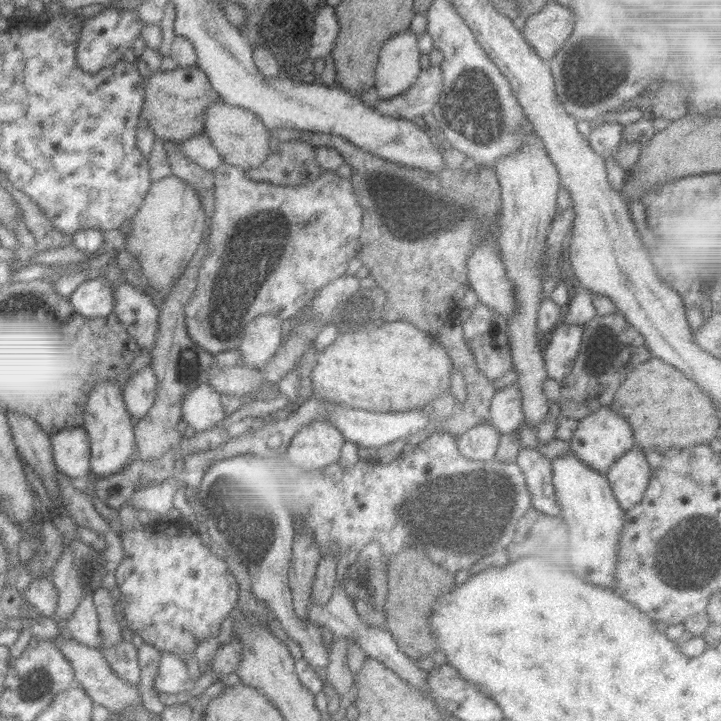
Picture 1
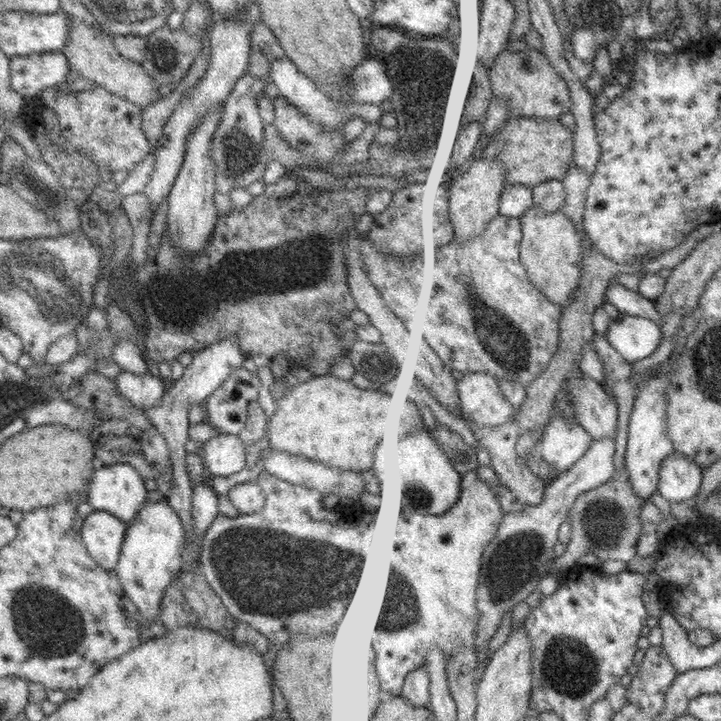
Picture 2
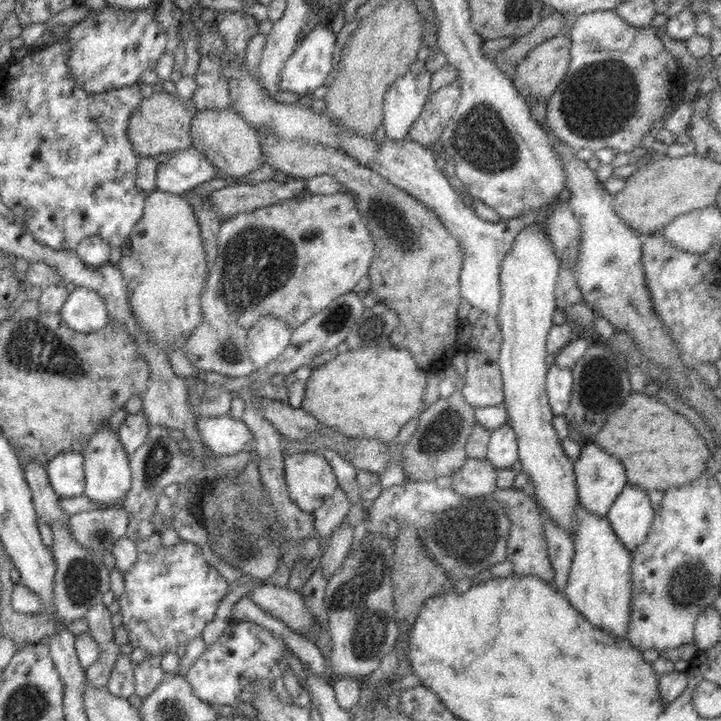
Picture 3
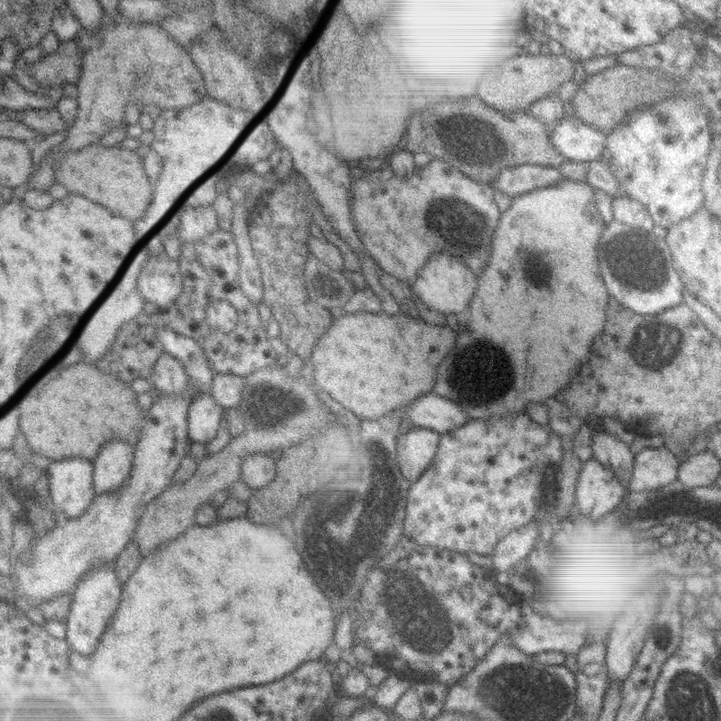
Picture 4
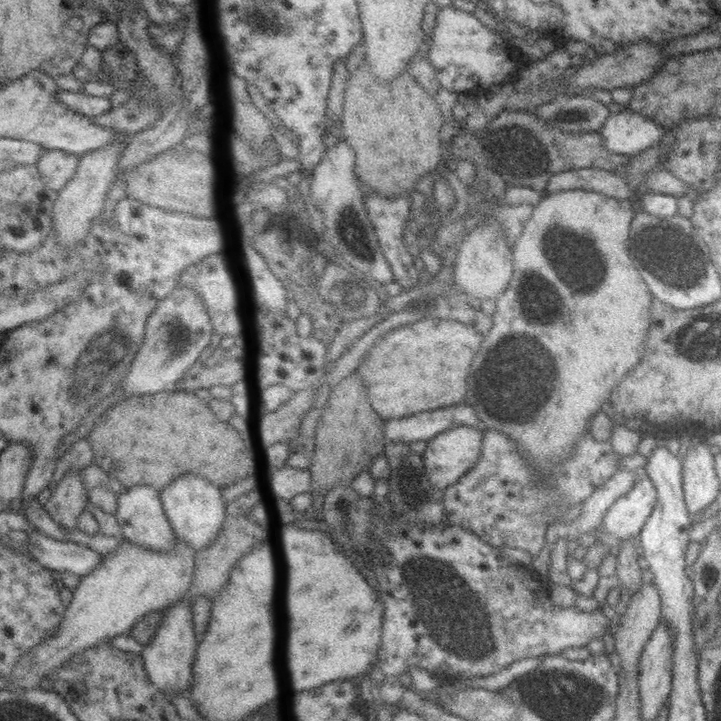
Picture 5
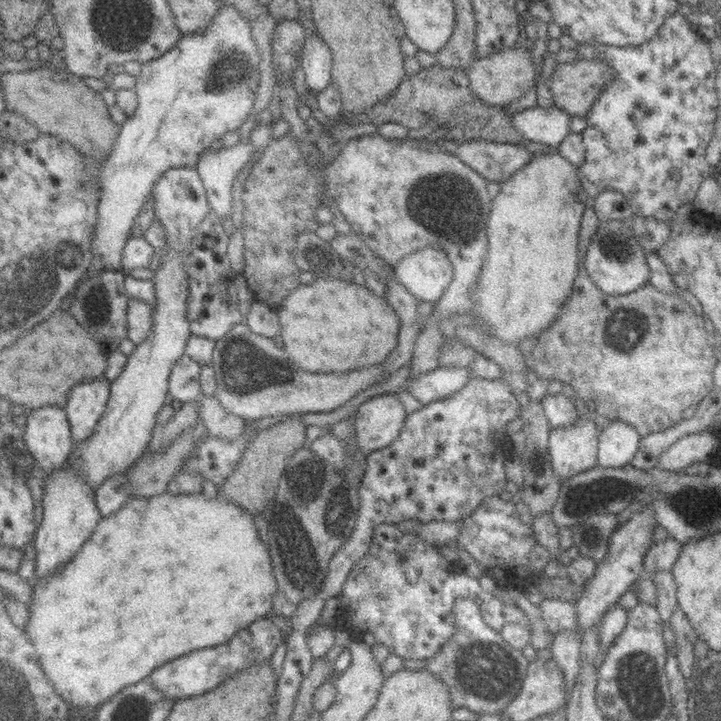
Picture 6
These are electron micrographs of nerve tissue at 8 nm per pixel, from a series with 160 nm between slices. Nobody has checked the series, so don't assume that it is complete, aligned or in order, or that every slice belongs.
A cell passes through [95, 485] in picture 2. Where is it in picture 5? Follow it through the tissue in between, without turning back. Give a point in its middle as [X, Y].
[194, 504]

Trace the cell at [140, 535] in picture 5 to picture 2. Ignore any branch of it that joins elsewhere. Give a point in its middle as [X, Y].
[104, 533]

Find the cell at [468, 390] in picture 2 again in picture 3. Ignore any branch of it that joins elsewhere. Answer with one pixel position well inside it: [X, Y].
[268, 338]

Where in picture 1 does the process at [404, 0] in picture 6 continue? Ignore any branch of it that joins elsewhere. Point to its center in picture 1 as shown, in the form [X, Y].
[326, 29]

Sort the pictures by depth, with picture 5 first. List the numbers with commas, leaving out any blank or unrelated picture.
5, 4, 6, 3, 1, 2

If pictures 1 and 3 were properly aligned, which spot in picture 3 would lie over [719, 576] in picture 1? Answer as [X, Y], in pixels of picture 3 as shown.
[714, 609]

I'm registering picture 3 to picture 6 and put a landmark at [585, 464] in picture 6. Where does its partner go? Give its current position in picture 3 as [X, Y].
[96, 503]

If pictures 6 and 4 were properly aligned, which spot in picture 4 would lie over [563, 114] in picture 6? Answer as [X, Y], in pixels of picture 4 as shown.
[571, 131]

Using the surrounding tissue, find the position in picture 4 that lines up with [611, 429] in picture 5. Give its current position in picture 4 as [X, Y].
[569, 431]

